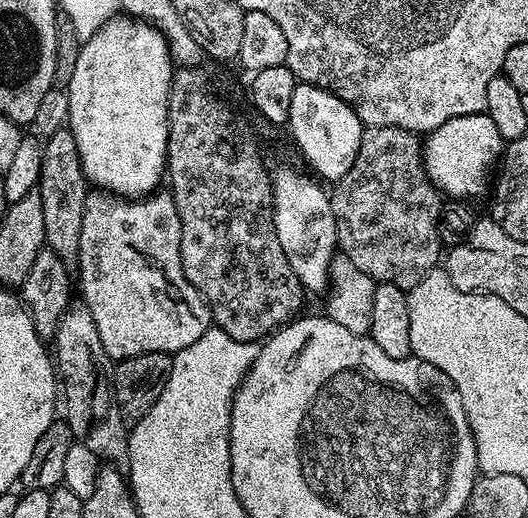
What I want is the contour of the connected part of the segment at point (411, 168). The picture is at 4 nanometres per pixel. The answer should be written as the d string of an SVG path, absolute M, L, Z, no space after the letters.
M398 126L362 129L353 163L342 178L336 179L334 186L337 187L331 190L329 203L335 218L337 244L340 253L346 254L359 272L367 272L374 283L395 284L408 292L438 265L443 254L443 243L437 231L443 195L429 180L423 161L423 142L414 131Z

